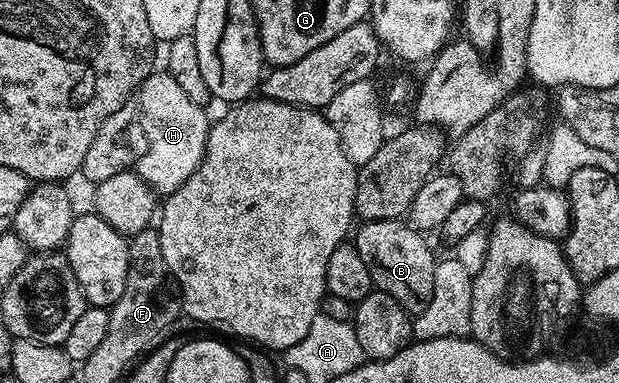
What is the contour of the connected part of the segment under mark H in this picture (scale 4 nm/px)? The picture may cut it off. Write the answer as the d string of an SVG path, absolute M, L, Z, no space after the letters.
M154 71L149 78L141 84L139 92L135 97L135 105L139 110L139 125L145 132L145 141L149 144L149 149L141 153L141 158L136 158L135 171L147 183L154 194L168 195L174 193L191 175L200 167L201 160L205 157L205 144L209 138L209 126L211 117L205 114L206 110L199 103L191 103L191 99L183 92L183 87L175 83L175 79L168 71Z

